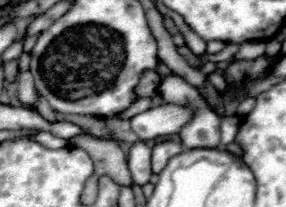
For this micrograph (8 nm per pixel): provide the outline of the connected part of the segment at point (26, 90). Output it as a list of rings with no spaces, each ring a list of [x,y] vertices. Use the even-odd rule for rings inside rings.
[[[20,71],[18,75],[18,99],[36,109],[36,89],[30,71]]]

